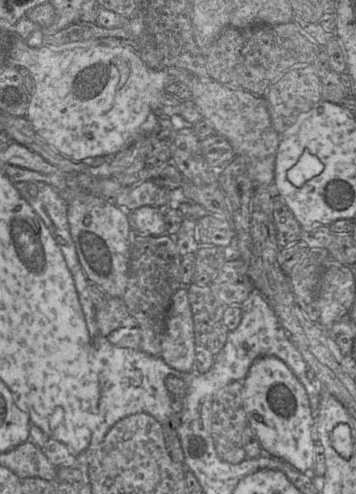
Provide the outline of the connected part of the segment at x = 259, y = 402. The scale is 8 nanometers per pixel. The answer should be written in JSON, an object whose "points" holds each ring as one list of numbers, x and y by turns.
{"points":[[264,356,252,363,242,385,242,402,248,423,264,454,282,459,302,473,310,473,315,446,313,418,306,390,298,378,279,358]]}

